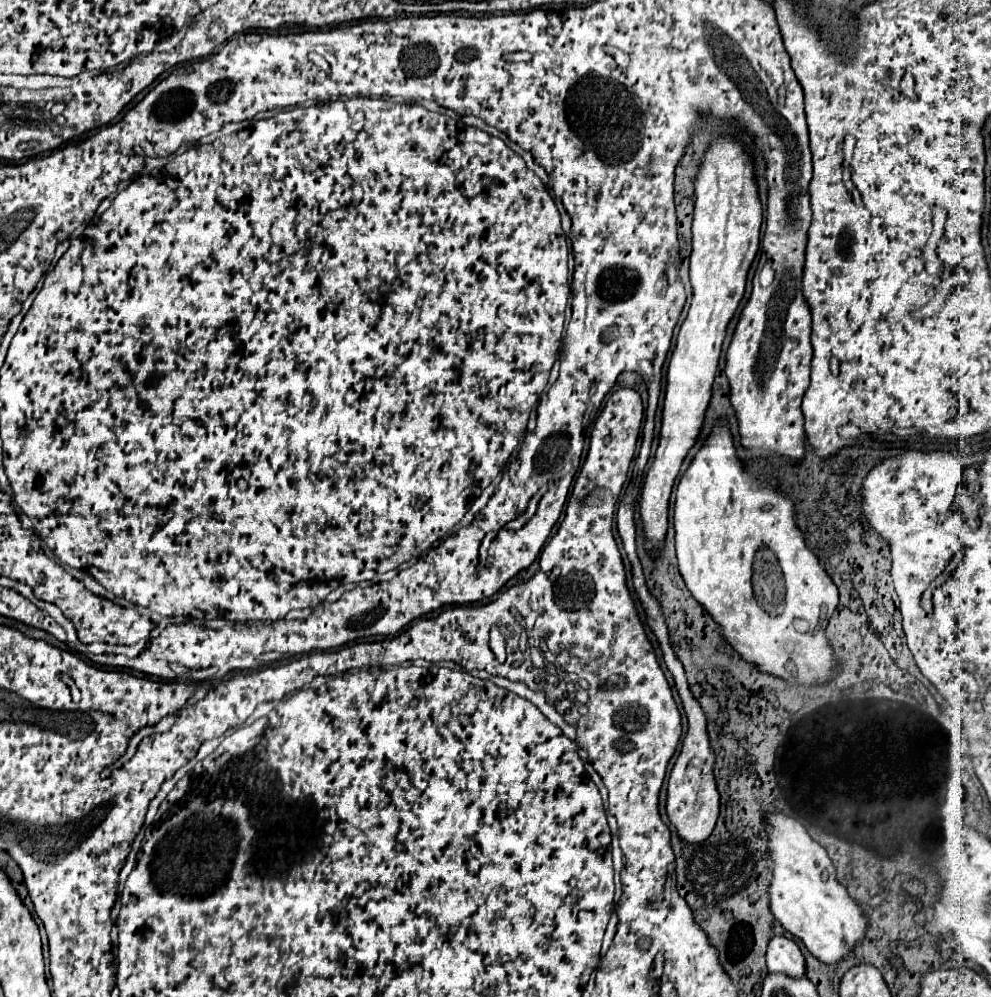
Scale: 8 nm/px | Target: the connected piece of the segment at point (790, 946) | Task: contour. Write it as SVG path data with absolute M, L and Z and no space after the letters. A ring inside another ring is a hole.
M773 936L767 944L767 968L769 972L805 976L805 958L793 940Z

